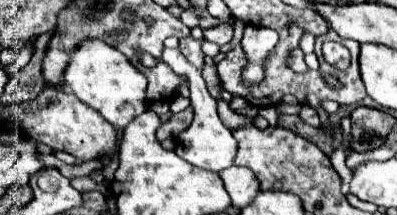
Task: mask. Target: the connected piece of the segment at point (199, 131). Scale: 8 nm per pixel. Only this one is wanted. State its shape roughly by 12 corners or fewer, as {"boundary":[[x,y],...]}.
{"boundary":[[179,49],[165,63],[189,77],[193,123],[175,153],[191,165],[223,171],[237,141],[217,115],[201,73]]}

